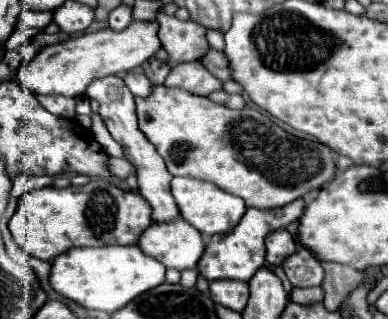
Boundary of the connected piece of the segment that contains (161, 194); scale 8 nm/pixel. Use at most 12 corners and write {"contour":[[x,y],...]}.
{"contour":[[118,75],[94,79],[86,97],[136,165],[152,221],[180,219],[172,175],[142,135],[134,95]]}

